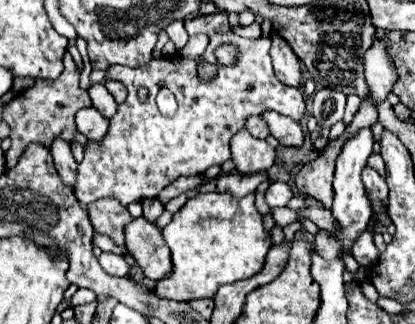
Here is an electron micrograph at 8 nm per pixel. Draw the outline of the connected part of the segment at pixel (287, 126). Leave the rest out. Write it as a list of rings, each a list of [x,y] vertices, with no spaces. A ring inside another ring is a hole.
[[[266,111],[262,117],[266,119],[270,133],[278,139],[282,147],[302,147],[304,133],[296,121],[286,119],[284,115],[276,115],[276,111]]]

